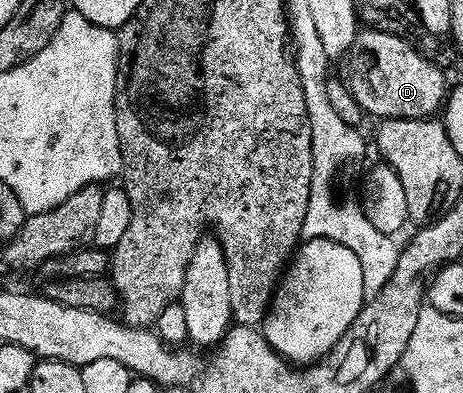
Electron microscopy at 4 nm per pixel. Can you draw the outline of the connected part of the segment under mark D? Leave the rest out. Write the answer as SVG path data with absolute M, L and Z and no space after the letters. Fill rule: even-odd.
M365 29L358 34L344 60L345 87L353 94L353 99L365 111L370 111L377 121L387 119L432 119L444 108L447 98L445 75L436 67L432 58L425 58L416 46L405 37L376 29Z

